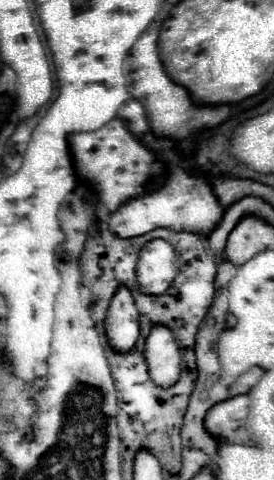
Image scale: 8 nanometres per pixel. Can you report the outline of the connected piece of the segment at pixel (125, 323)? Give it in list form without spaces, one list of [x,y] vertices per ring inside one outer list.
[[[119,285],[119,289],[115,291],[109,311],[107,311],[107,319],[105,319],[105,329],[107,329],[107,337],[113,349],[117,351],[131,351],[137,337],[139,337],[139,311],[135,307],[133,295],[125,285]]]

